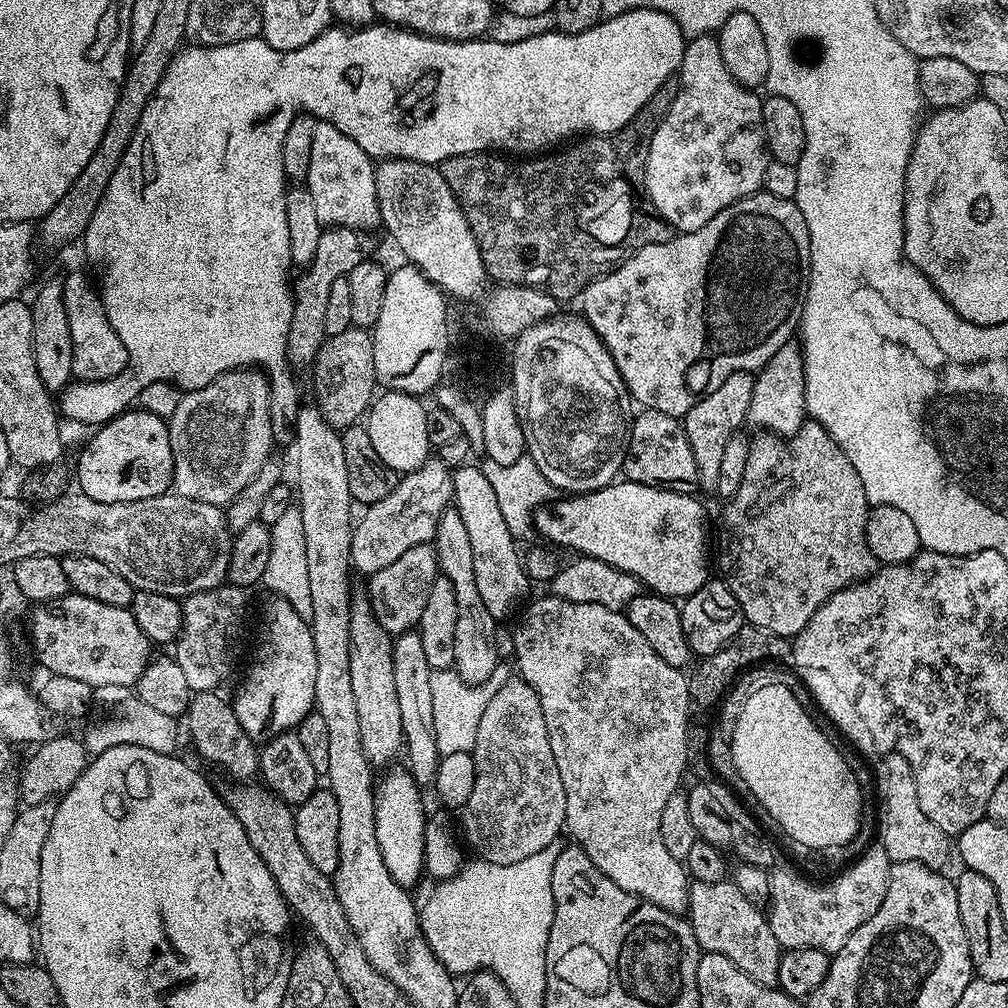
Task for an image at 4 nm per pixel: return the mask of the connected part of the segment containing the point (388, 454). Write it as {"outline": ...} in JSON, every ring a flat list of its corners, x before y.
{"outline":[[383,391,373,399,364,418,364,427,378,458,398,474,416,471,431,457,432,447,427,437,427,407,419,397,401,392]]}

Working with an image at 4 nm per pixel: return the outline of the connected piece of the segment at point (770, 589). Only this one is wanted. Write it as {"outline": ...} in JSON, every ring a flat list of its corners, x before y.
{"outline":[[805,422,796,434,790,437,756,434,750,440,750,458,746,458,746,471,742,474,742,486,738,486,738,494,734,494,723,505,724,517,720,520,720,528,724,531,724,553,720,556,720,572,724,584,738,598,738,606,742,610,745,621,751,627,761,628,773,638,788,636,794,638,810,622,810,618,834,593,857,580,867,580,878,567,874,554,870,554,870,546,866,546,866,518,870,505,866,498,866,490,862,486,862,478,858,478,858,470,850,466,850,458,842,454,838,442,830,438,830,434,815,422]]}

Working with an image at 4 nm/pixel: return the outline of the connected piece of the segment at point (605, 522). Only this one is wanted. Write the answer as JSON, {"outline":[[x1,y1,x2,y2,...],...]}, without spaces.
{"outline":[[620,478,606,487,599,488,593,492,572,494,567,498,556,498,549,503,541,505,535,513,534,528,537,533,540,531,549,540,545,540,549,545,557,546,556,544,561,544,564,548,573,548,573,553,582,556,593,556,610,566,614,566,618,570,622,570,626,574,635,576,649,593,669,598,687,598,696,593,710,578,710,572,708,572,708,512,695,500,696,498,695,495,687,492,675,492,674,490,666,490,665,488,642,486,633,480]]}

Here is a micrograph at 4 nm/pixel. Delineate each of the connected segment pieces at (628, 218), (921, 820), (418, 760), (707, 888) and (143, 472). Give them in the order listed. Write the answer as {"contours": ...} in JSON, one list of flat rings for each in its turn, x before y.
{"contours":[[[679,79,667,80,654,94,654,98,650,98,650,102,646,102,646,106,642,106,642,110,638,110,638,114,625,128,619,128,618,131,606,136,589,135,587,138,577,139,575,142,564,146,569,146,569,148,561,147,551,154,540,154,535,158,505,158,500,154,471,152,461,156,452,156,449,160,445,160,443,164,439,165,442,178,446,178,450,190,455,194,460,208,464,211,466,222,478,242,478,250,482,254,485,273,491,279,493,276,494,279,500,280,496,282,499,282,501,285,519,284,521,288,540,288,543,292,549,292,557,302,564,302,564,300,570,299,571,296,579,297,586,285,601,275,602,269,605,266,615,266,646,246,661,244,671,240,674,235,672,225,665,222,656,213,656,208,648,197,648,188,644,184,644,163,648,157,650,142,654,138,658,126,663,122,665,114,670,110,678,89,680,89]],[[886,752,879,757,880,760,874,764,874,779,876,782,876,802,878,805,878,817,880,816,879,843,884,845,888,859,893,862,922,862,928,868,943,869,948,860,948,848,950,852,950,837,922,811,918,803,918,782,914,782,914,770,910,770,910,762,902,758,897,752]],[[419,631,403,632,392,642,394,654,394,686,398,689,398,711,402,714,404,748,408,761,408,773,414,782,421,786,432,786,436,782,436,771,440,765,441,754,435,741,433,697,430,695,432,667,426,662]],[[731,879,693,883,688,890,686,919,704,952,722,954,722,958,730,958,738,970,750,974,754,982,767,988,777,987,782,955,778,938,774,938,774,930,770,930,767,915,757,905,751,904]],[[129,410,122,412,108,423,99,425,95,429,96,432,88,440,88,445,80,452,80,461,76,464,76,478,74,474,74,480,80,483,79,491,85,496,94,498,94,502,138,502,142,498,154,498,155,496,165,495,172,488,172,471,174,470,174,458,172,457,172,451,170,450,170,434,168,433,168,425,165,417,155,416,149,412,143,410]]]}

